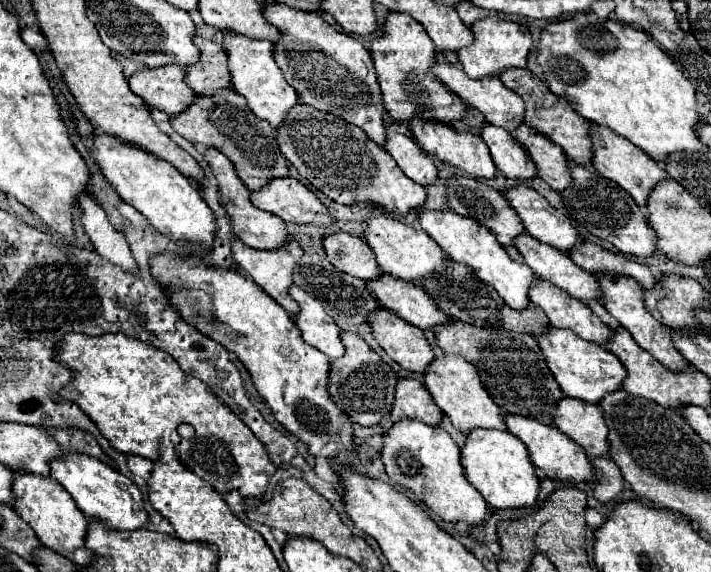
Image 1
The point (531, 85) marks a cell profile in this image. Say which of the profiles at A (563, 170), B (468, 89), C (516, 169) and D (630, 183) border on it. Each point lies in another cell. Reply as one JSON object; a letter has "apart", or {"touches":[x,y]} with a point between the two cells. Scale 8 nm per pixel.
{"A":{"touches":[549,139]},"B":{"touches":[515,93]},"C":"apart","D":{"touches":[592,143]}}

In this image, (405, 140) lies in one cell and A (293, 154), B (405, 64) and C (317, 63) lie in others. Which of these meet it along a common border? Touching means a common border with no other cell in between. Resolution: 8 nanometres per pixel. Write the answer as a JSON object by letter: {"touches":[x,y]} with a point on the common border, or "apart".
{"A":{"touches":[401,168]},"B":{"touches":[402,122]},"C":{"touches":[386,135]}}

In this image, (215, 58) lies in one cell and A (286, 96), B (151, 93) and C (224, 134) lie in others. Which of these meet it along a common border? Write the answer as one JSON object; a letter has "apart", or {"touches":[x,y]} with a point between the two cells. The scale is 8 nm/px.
{"A":{"touches":[228,65]},"B":{"touches":[189,85]},"C":{"touches":[215,92]}}

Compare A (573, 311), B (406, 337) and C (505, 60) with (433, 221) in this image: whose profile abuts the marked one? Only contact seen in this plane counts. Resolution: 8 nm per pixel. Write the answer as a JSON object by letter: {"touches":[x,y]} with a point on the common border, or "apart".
{"A":{"touches":[530,291]},"B":"apart","C":"apart"}

